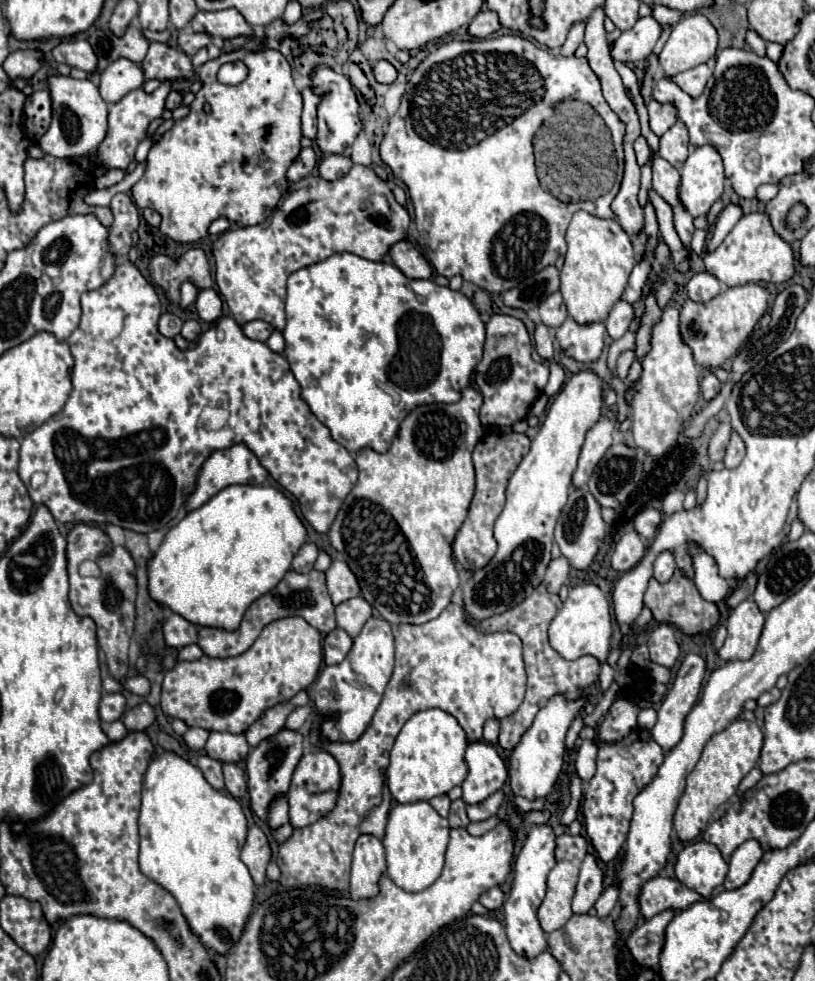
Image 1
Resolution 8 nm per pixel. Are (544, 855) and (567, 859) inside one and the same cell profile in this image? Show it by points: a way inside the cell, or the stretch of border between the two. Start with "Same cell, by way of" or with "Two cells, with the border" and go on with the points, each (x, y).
Two cells, with the border (546, 935), (542, 931), (542, 927), (540, 927), (537, 912), (538, 907), (540, 907), (546, 896), (548, 873), (557, 863), (555, 858), (557, 837)

